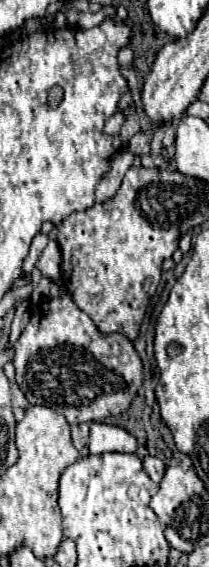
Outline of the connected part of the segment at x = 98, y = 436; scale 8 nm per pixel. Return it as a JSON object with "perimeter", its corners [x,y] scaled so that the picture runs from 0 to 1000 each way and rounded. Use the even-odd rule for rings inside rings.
{"perimeter":[[[493,744],[435,748],[426,769],[426,797],[502,801],[502,797],[646,797],[656,776],[569,751],[522,751]]]}

